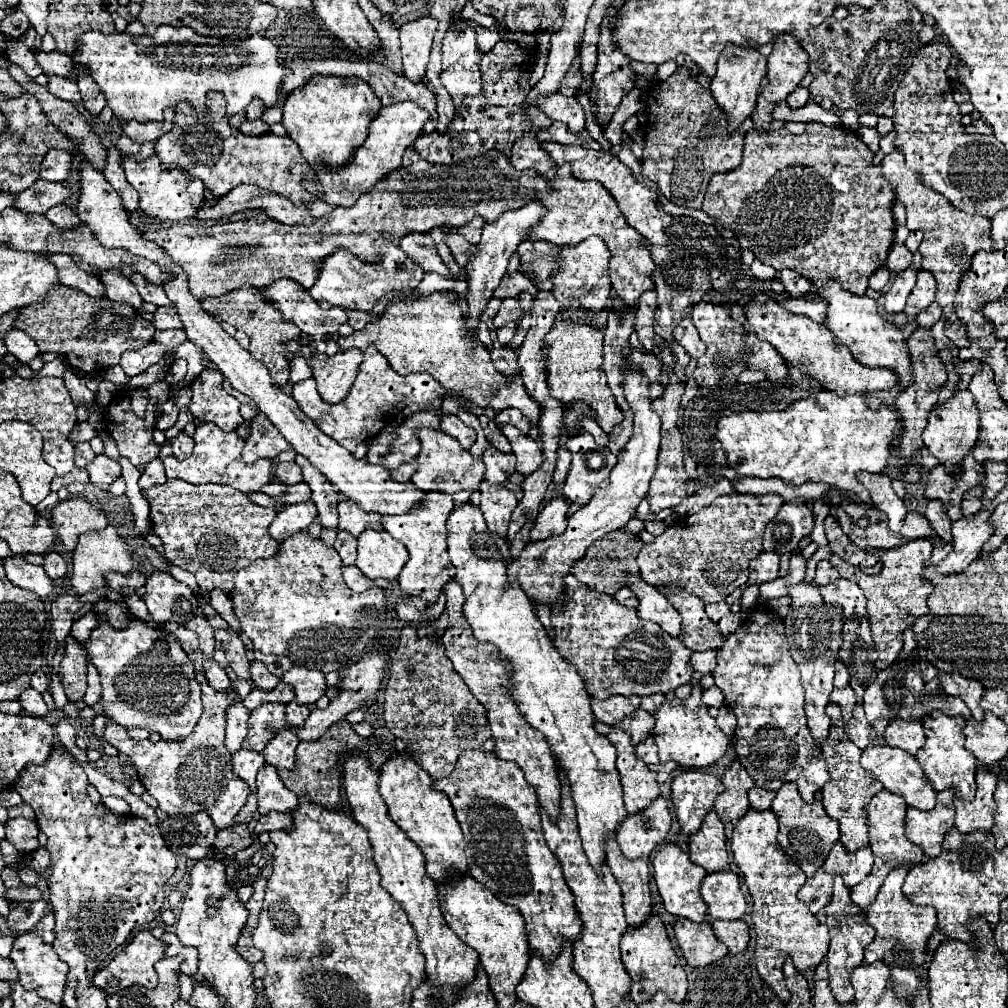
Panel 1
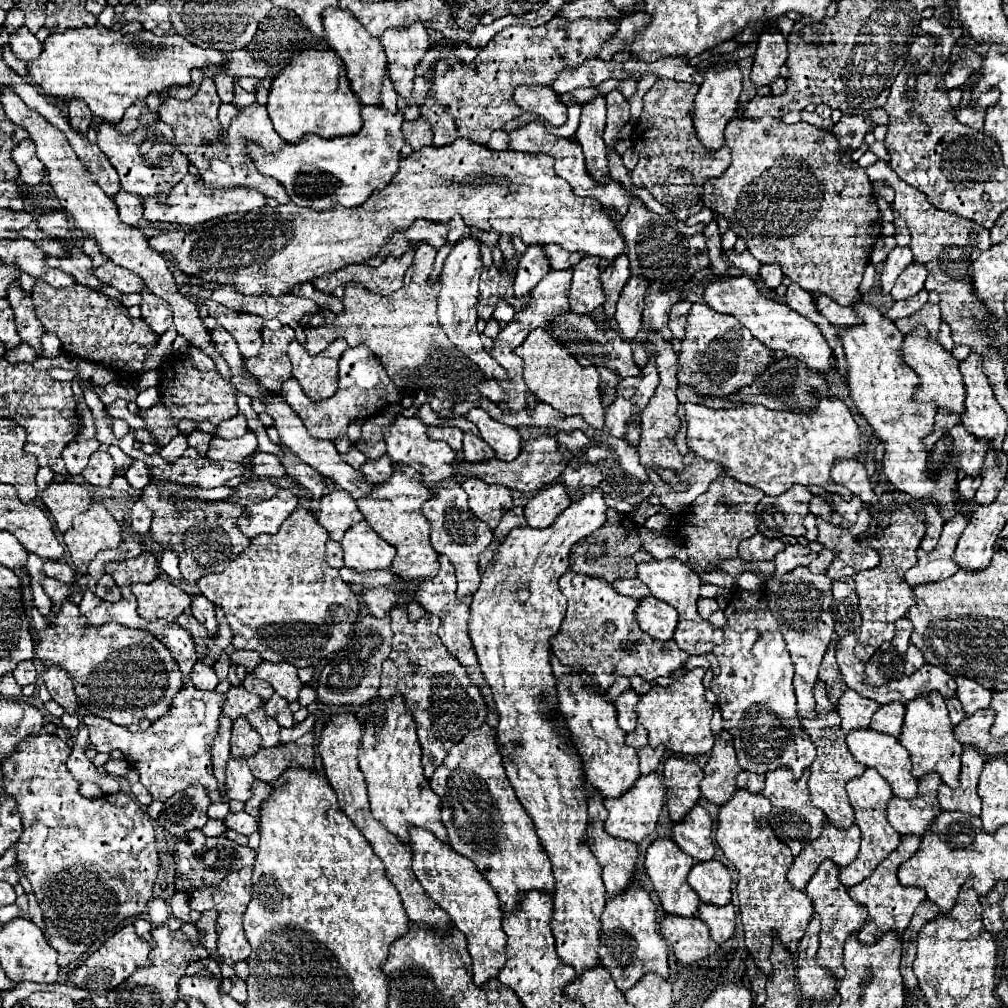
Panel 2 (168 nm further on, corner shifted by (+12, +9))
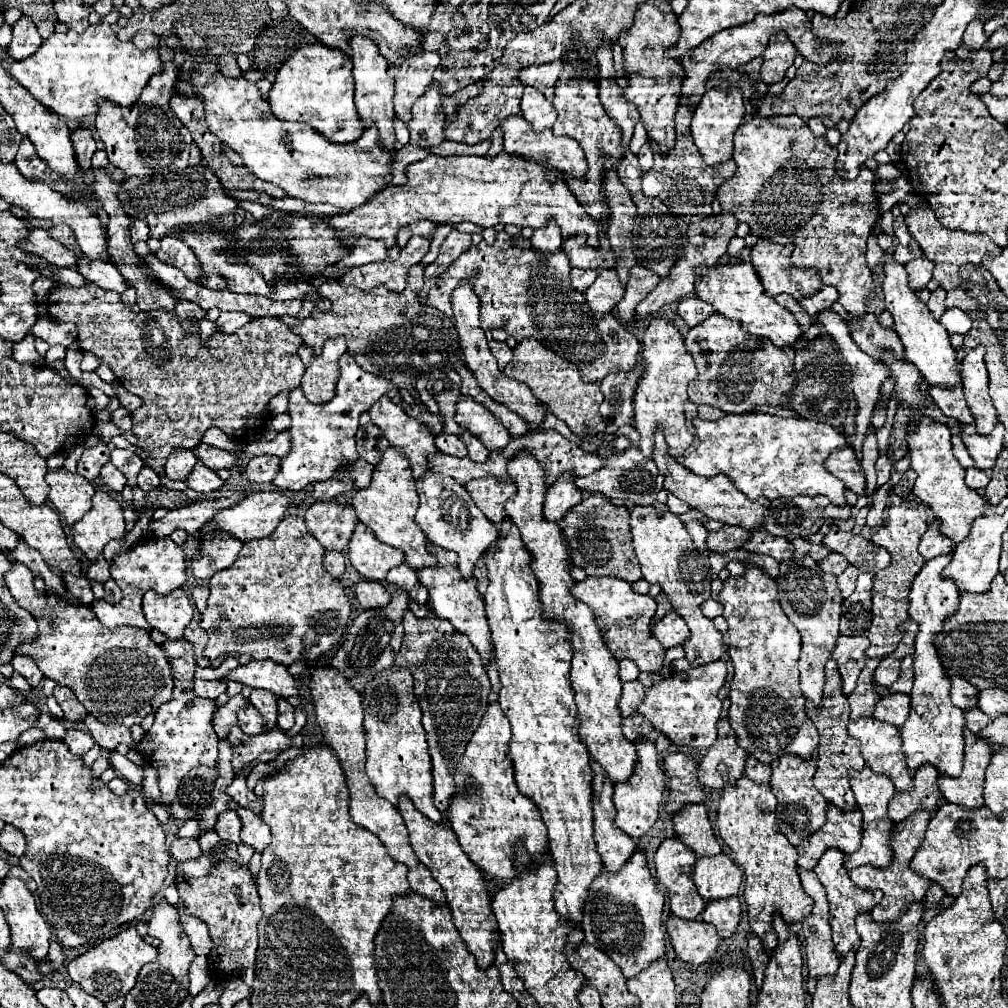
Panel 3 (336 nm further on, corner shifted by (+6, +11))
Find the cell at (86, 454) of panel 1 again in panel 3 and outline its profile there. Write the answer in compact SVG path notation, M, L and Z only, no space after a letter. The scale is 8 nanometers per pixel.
M99 441L93 447L85 447L81 459L77 461L77 473L93 481L99 475L99 469L109 461L109 447L105 441Z

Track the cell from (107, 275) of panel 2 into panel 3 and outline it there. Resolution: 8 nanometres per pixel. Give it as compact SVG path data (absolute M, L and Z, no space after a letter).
M79 257L77 271L91 283L95 283L101 289L109 289L115 293L123 293L127 289L125 279L117 271L113 263L107 261L89 261L89 257Z

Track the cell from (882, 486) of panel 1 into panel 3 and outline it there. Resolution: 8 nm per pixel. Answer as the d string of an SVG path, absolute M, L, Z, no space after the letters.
M851 447L833 451L827 457L825 465L835 477L845 481L849 491L853 491L857 495L865 495L865 475L863 475L863 469L859 467L859 459Z

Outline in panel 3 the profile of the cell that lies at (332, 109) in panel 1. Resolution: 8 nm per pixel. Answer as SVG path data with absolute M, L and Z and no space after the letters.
M321 43L303 45L281 65L269 91L269 105L279 121L311 125L315 131L335 143L357 141L365 129L353 103L351 57Z

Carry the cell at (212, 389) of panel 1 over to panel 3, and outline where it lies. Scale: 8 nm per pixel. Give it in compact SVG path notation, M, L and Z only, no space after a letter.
M89 283L87 287L63 285L63 291L53 289L53 293L49 295L47 313L55 321L75 321L79 333L77 343L81 351L97 355L105 365L111 367L111 371L129 393L143 399L142 406L131 413L133 433L139 437L137 447L151 453L145 465L149 465L157 473L163 473L165 459L173 449L199 445L201 433L209 427L219 427L233 439L251 437L257 429L261 429L261 421L267 417L269 399L281 391L299 387L299 381L303 377L303 363L297 355L297 347L303 343L303 339L275 317L255 317L231 335L217 331L211 337L209 345L203 345L199 333L183 335L175 313L167 313L163 309L133 311L131 307L123 305L121 295L105 291L93 283Z

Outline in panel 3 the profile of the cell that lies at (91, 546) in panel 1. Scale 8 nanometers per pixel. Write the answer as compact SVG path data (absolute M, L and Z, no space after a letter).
M105 491L93 495L93 507L73 525L73 541L83 555L95 563L103 547L125 535L125 517L117 499Z

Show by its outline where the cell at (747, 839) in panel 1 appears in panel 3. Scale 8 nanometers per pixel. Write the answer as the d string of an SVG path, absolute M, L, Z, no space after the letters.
M741 777L735 785L725 785L717 807L719 837L733 851L735 863L745 873L745 903L749 909L749 925L753 933L763 941L763 949L771 953L777 945L777 933L773 929L773 915L779 913L787 925L801 923L813 907L813 899L805 893L797 873L797 849L789 845L787 837L775 823L777 799L771 787L757 785L747 777Z

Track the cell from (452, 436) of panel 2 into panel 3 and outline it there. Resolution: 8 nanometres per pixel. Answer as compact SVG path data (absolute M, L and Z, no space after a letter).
M439 433L435 437L435 445L441 453L447 453L447 455L455 455L455 457L465 457L467 455L467 449L465 449L465 443L461 441L461 437L457 435L447 435L447 433Z

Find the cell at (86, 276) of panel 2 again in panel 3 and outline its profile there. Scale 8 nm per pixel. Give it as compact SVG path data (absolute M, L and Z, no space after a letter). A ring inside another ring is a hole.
M31 227L29 233L29 243L19 245L21 249L25 249L27 253L39 255L43 257L49 264L61 265L61 268L77 268L77 255L75 251L67 249L65 245L61 245L59 241L55 241L53 237L49 237L49 233L45 229L39 227ZM65 257L65 259L63 259Z

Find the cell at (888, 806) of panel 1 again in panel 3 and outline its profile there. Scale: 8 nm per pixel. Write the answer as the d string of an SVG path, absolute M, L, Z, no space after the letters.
M865 765L863 771L849 771L849 779L851 779L851 789L855 793L857 807L863 813L863 839L861 839L859 851L855 851L853 855L847 857L845 867L847 867L847 871L851 871L855 867L861 867L861 865L871 865L871 867L877 867L877 869L885 869L893 861L893 851L891 851L891 845L889 845L893 821L889 821L889 817L887 817L887 803L895 795L893 781L887 775L875 773L869 765Z

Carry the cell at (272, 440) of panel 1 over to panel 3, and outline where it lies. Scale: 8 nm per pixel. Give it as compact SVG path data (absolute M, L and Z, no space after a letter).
M205 443L197 445L197 447L193 449L193 453L195 453L209 469L215 469L215 471L217 471L217 469L231 469L231 467L235 467L235 463L237 463L237 459L239 459L239 455L233 453L233 451L209 447L209 445L205 445Z

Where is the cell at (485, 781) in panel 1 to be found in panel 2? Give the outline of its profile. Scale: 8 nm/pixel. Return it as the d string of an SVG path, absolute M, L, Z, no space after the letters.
M483 723L463 737L459 745L451 747L429 785L441 799L441 821L447 829L449 845L473 861L497 893L501 909L511 913L515 911L519 889L545 889L551 893L555 879L535 825L515 797L501 763L497 733Z

